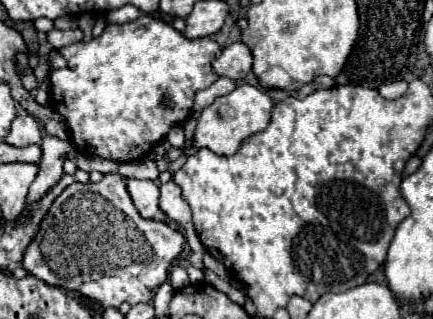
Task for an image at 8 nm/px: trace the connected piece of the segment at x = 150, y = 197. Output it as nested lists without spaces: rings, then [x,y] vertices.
[[[127,179],[127,189],[143,219],[155,219],[159,215],[159,187],[153,181]]]

